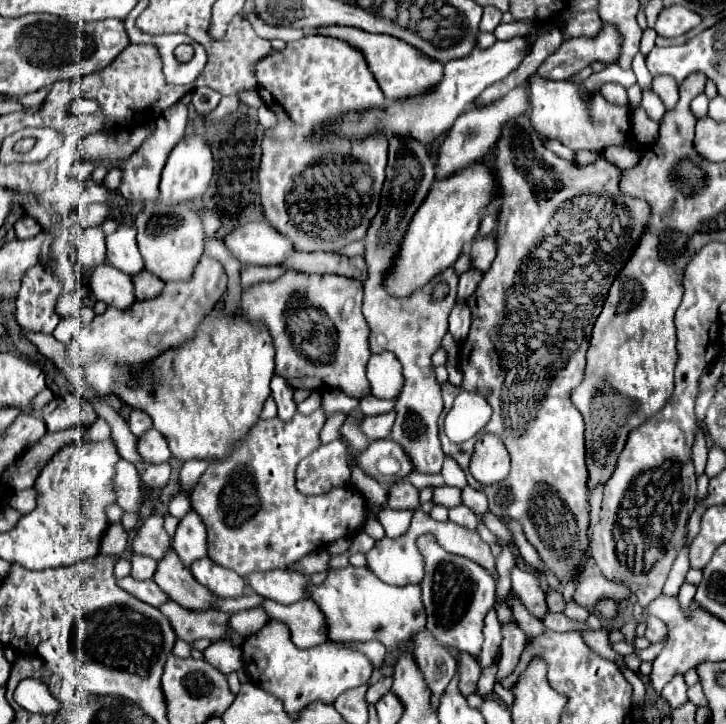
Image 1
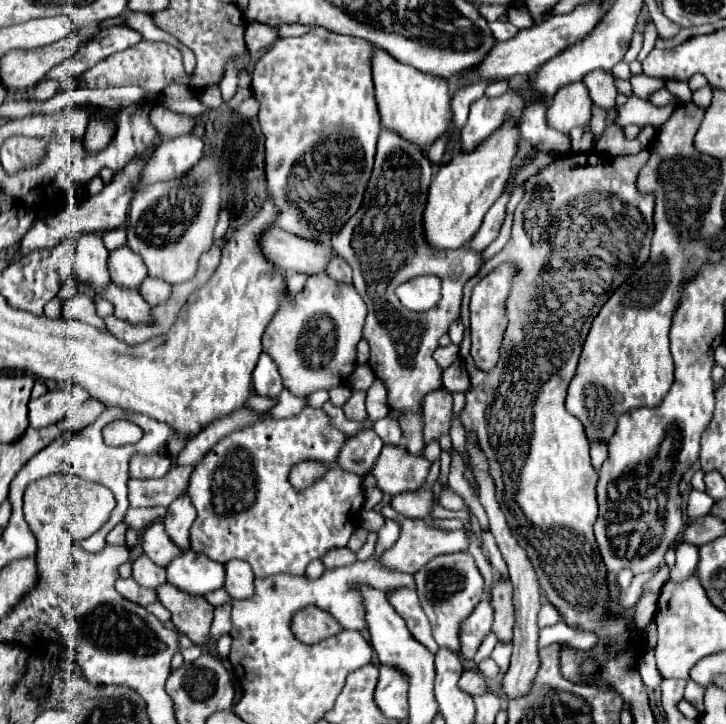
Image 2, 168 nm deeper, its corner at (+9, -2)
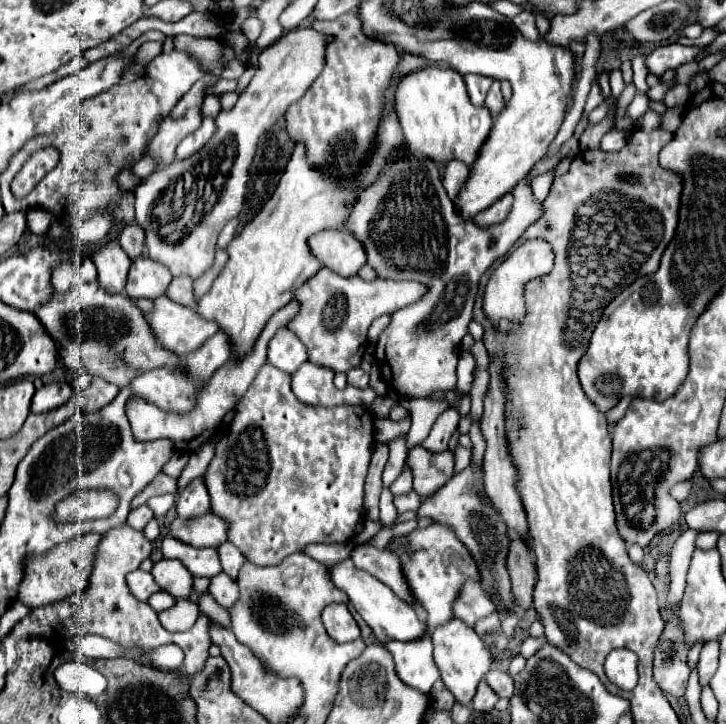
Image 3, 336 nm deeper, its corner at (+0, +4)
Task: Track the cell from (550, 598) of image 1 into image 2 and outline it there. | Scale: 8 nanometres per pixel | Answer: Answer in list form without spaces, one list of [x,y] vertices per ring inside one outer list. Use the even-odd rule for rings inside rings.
[[[545,604],[541,610],[539,610],[539,628],[545,628],[545,626],[553,626],[561,622],[561,616],[559,612],[551,606],[551,604]]]

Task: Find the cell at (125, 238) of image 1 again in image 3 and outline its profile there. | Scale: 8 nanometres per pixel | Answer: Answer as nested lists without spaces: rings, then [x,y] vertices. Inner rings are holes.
[[[140,256],[140,258],[132,260],[132,264],[130,264],[124,294],[128,298],[154,300],[164,294],[170,280],[172,280],[172,274],[168,272],[166,266],[158,264],[156,260],[148,258],[148,256]]]

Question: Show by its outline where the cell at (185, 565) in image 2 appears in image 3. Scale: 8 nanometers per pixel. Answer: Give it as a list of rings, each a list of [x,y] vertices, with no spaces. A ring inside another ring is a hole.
[[[164,536],[162,554],[164,558],[180,560],[194,578],[200,576],[214,578],[216,574],[222,572],[222,564],[216,548],[194,548],[180,540],[174,540],[172,536]]]

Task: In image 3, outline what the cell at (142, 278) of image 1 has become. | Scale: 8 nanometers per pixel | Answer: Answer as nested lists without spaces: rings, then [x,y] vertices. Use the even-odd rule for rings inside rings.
[[[190,276],[174,278],[166,288],[166,296],[176,304],[190,306],[190,308],[196,306],[196,300],[192,296],[192,280],[190,280]]]

